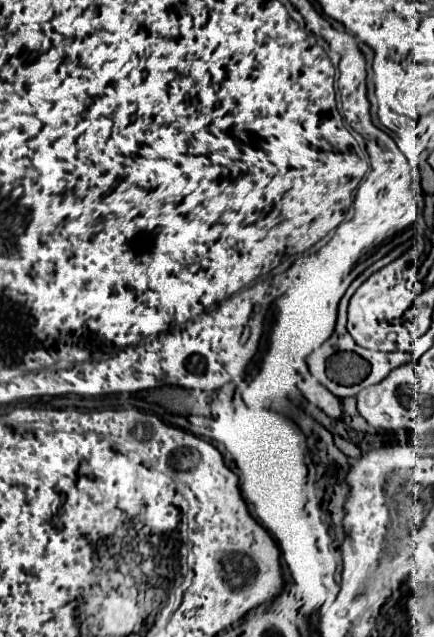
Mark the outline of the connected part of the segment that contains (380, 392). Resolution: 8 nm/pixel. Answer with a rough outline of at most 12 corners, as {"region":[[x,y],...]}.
{"region":[[407,373],[357,395],[357,411],[377,429],[403,429]]}

